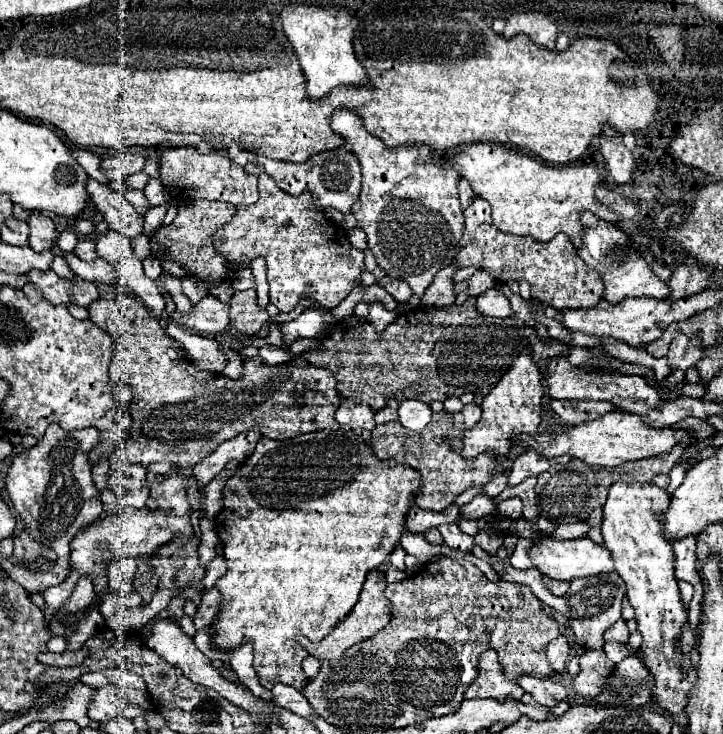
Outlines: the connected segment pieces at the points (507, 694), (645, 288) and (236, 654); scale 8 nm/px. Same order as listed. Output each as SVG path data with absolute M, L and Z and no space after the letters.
M483 652L479 656L477 664L477 678L473 684L465 690L465 698L493 698L493 700L507 700L507 698L517 698L521 696L521 688L507 680L503 676L501 664L497 660L497 652Z
M601 220L601 232L583 232L583 248L579 250L581 260L597 270L605 280L605 300L619 304L627 298L667 298L669 286L667 282L659 280L657 274L651 270L647 260L635 248L635 244L613 224Z
M245 644L245 646L235 648L235 650L229 652L229 664L231 664L235 676L239 678L239 682L243 682L255 696L259 696L259 698L266 701L272 701L274 698L272 693L263 688L259 684L259 680L257 680L257 674L255 674L255 670L251 666L251 662L253 662L251 656L253 656L253 650L251 650L249 644Z

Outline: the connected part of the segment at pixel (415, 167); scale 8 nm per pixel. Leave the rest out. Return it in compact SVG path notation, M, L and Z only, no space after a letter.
M337 110L331 118L331 128L345 138L363 170L361 194L351 206L351 212L357 218L357 226L367 234L379 268L387 276L409 284L413 296L407 300L407 306L417 308L433 276L453 262L465 228L457 198L459 174L453 168L441 168L435 160L421 160L419 146L387 148L385 142L369 134L361 122L363 120L349 110Z

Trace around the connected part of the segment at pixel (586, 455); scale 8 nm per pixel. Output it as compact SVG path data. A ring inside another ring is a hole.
M607 412L607 414L599 416L597 420L577 424L575 428L571 428L569 432L563 432L559 436L555 436L555 434L543 434L537 438L521 436L521 440L517 440L517 442L525 448L537 448L537 452L545 458L569 454L571 458L579 458L589 466L611 466L613 468L613 466L619 466L629 460L643 460L643 458L653 458L659 454L669 454L671 448L693 444L695 440L697 438L683 428L681 430L673 428L673 426L653 428L653 426L645 424L637 414Z

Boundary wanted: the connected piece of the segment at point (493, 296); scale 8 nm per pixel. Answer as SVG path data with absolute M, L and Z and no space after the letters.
M487 290L477 294L477 310L483 316L495 316L495 318L507 318L513 314L509 298L501 290Z

